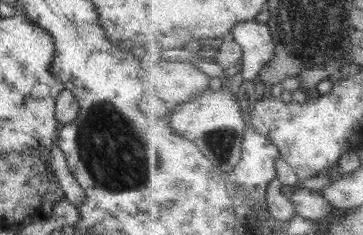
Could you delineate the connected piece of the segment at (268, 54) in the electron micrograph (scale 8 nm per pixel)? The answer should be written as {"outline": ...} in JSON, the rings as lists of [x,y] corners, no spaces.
{"outline":[[[246,21],[233,29],[234,38],[245,50],[245,61],[240,68],[245,80],[260,80],[261,72],[277,57],[275,35],[270,25],[260,21]]]}

